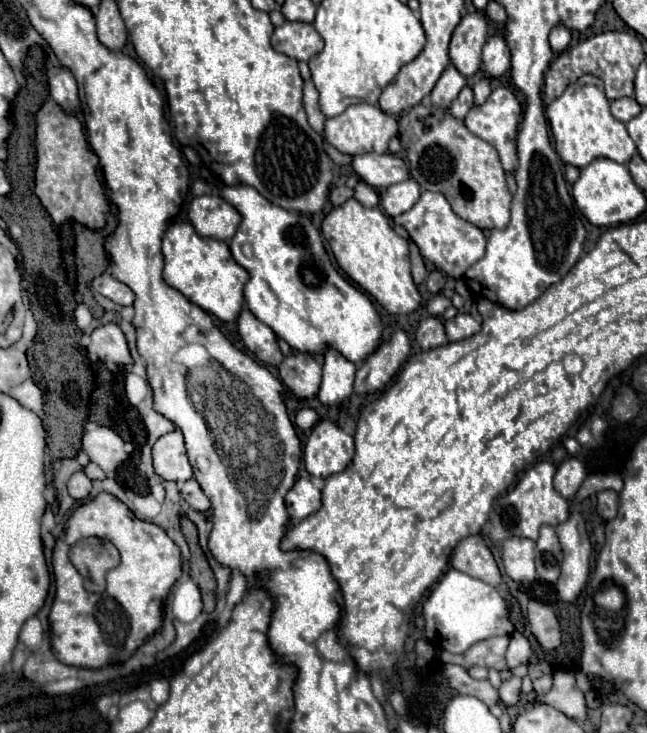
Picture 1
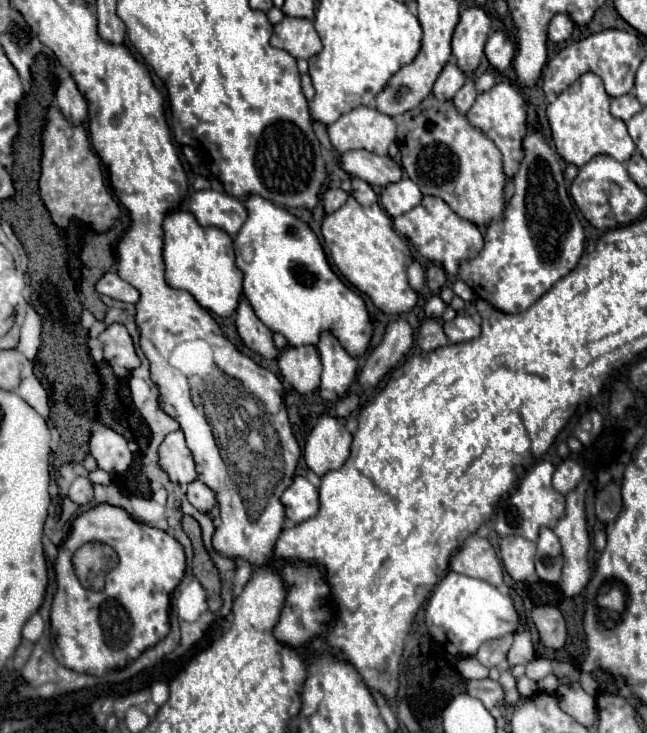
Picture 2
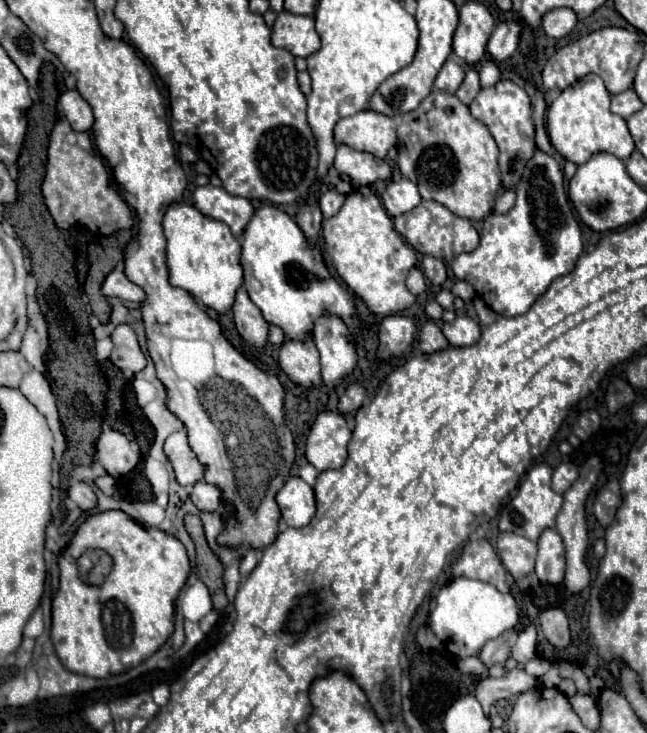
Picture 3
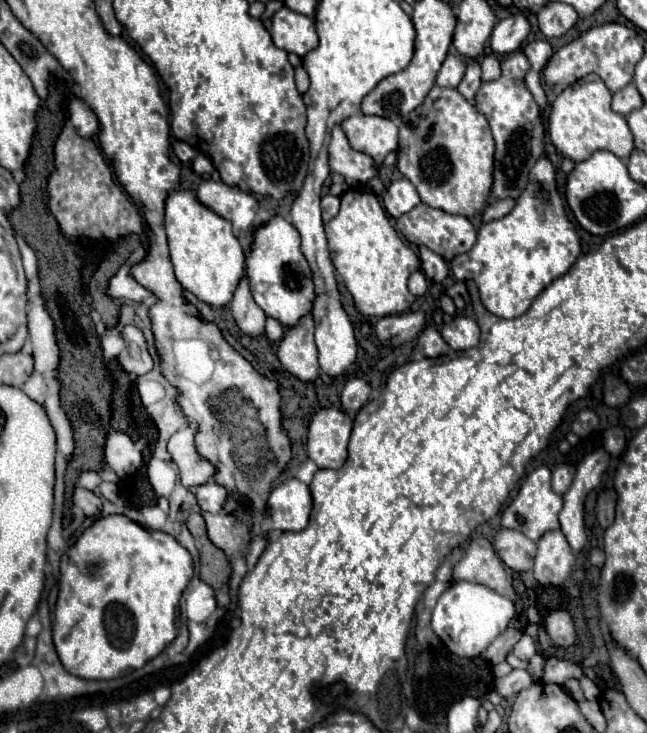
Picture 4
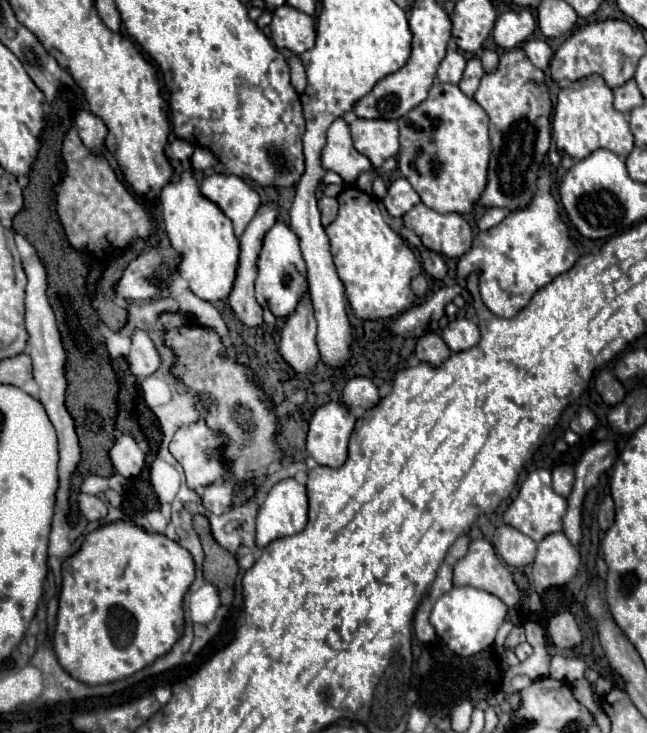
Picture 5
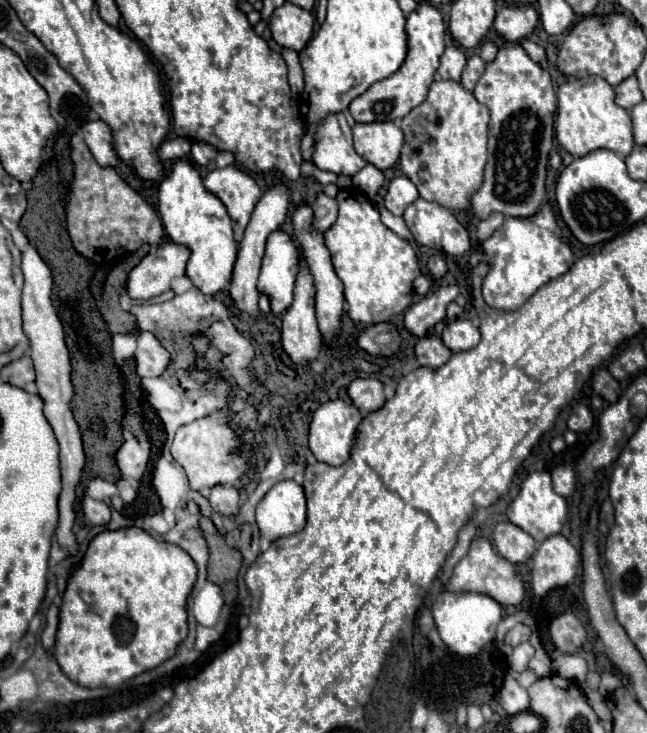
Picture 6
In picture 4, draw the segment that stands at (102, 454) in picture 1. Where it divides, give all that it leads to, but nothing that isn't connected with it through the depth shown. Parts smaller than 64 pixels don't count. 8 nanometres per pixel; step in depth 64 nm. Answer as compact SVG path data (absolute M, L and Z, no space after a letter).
M114 430L108 432L104 460L120 478L134 474L142 466L142 454L130 440L130 436Z

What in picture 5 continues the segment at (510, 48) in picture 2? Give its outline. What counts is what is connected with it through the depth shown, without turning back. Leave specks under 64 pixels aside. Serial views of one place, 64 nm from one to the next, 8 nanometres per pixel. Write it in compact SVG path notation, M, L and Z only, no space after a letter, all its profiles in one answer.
M528 8L508 10L494 24L494 40L500 48L520 46L536 28L536 20Z

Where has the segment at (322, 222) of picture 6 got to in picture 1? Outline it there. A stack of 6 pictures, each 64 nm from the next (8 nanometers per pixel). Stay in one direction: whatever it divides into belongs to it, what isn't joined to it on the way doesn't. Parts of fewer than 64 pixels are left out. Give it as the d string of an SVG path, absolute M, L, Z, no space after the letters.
M338 186L338 188L332 188L332 190L330 190L328 200L330 200L332 206L340 206L340 204L344 204L348 198L352 198L352 192L354 192L354 190L350 190L350 188L346 188L346 186Z

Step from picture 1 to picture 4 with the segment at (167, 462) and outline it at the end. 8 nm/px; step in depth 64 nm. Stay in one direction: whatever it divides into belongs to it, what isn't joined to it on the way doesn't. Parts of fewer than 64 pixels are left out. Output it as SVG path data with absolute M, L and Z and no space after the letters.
M188 426L178 430L170 442L168 442L168 452L172 454L174 462L180 468L180 476L182 476L182 484L186 488L192 486L200 486L212 480L212 476L216 474L216 466L210 464L208 460L204 460L196 446L194 446L194 436L198 432L198 426Z

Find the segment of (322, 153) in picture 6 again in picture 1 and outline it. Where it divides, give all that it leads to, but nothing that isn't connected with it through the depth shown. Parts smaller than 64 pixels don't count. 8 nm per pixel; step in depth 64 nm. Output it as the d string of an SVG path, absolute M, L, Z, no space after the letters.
M376 152L354 154L350 166L366 184L374 188L392 186L410 178L406 162L394 154L376 154Z

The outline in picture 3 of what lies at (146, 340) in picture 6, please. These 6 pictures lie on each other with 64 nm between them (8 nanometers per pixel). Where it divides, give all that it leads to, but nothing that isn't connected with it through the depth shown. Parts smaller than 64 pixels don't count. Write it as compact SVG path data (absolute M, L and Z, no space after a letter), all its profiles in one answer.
M122 324L122 326L118 326L114 330L112 340L116 344L116 350L112 352L110 360L112 360L114 366L118 366L118 369L124 374L125 378L131 380L135 374L142 372L146 368L146 356L140 350L138 336L132 330L132 326Z

